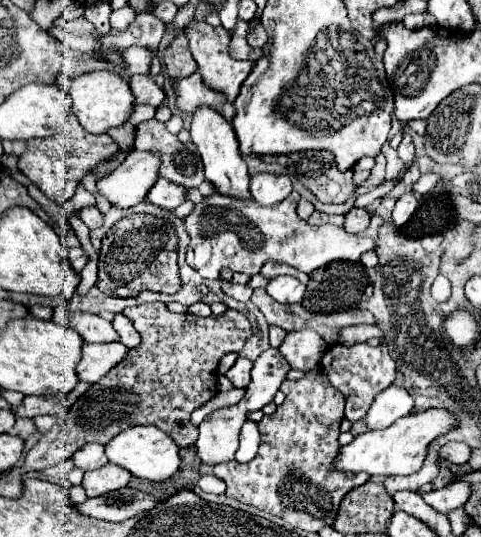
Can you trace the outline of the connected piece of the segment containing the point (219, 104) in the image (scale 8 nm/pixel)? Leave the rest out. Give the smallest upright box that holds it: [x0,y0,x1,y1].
[173,73,233,121]

